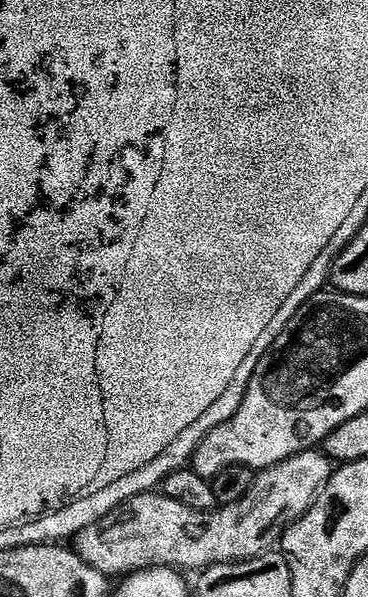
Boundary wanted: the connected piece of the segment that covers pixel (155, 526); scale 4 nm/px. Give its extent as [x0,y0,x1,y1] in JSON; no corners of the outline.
[71,450,319,577]

